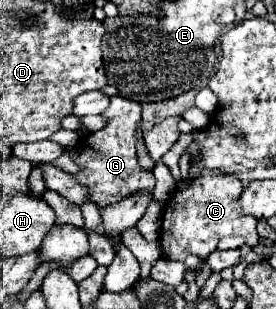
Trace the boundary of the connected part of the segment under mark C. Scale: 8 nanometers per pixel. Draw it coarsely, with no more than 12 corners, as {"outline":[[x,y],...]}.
{"outline":[[240,178],[180,182],[166,204],[162,258],[206,258],[224,236],[258,244]]}

